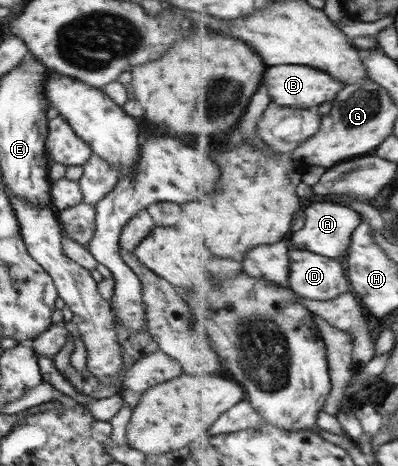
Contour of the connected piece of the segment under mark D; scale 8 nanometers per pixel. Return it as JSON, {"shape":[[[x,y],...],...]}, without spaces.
{"shape":[[[291,246],[290,289],[307,299],[332,300],[351,289],[343,265],[325,255]]]}

